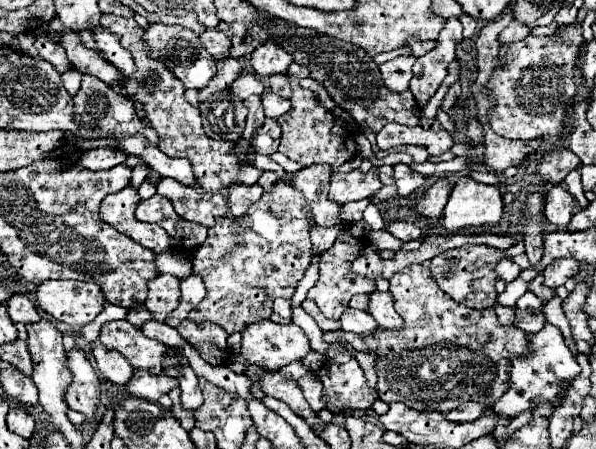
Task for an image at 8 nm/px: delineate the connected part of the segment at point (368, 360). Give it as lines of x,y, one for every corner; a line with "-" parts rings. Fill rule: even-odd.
356,351
354,357
356,357
356,361
360,363
360,367
364,369
366,379
368,379
368,385
370,385
370,387
376,387
376,379
378,379
378,373
376,373
376,355
374,355
374,353

